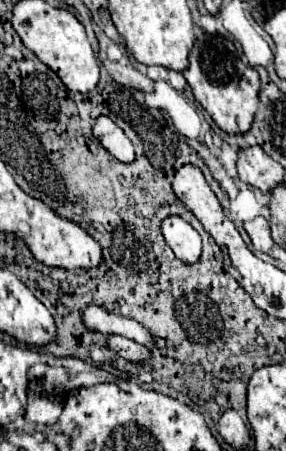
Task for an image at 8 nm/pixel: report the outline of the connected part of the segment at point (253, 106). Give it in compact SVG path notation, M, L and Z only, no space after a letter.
M218 34L200 36L190 52L190 68L184 70L184 78L190 84L194 98L204 106L220 130L228 134L246 134L252 128L260 106L260 78L232 40Z

